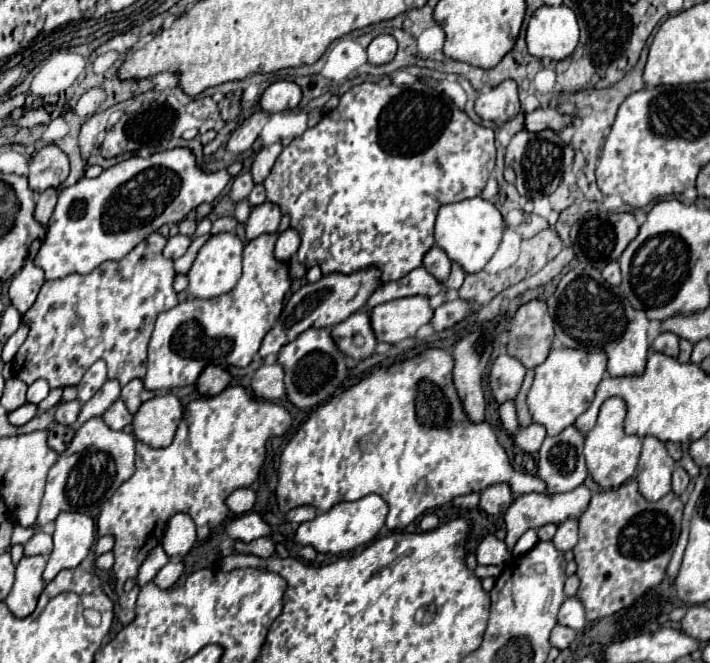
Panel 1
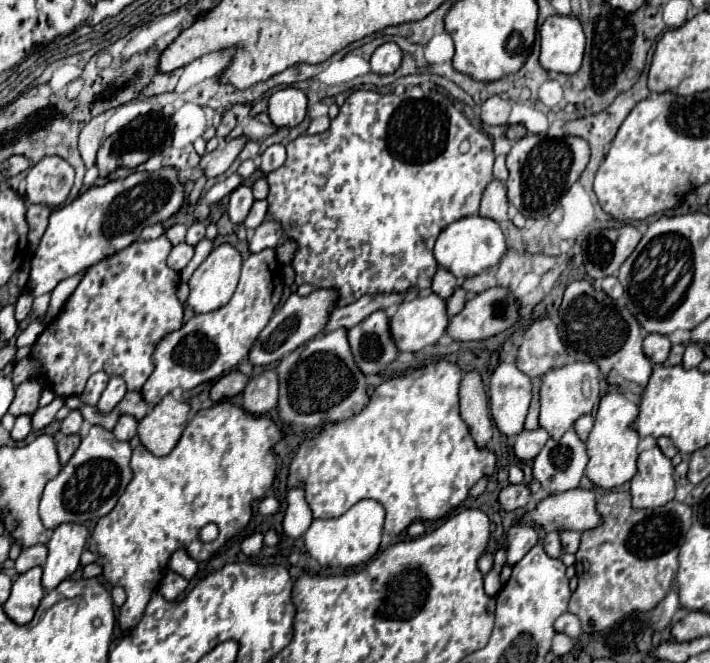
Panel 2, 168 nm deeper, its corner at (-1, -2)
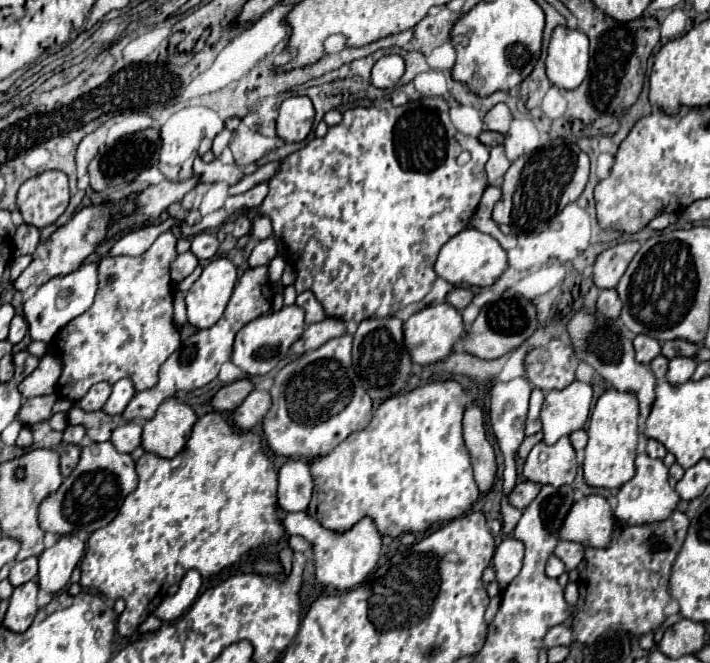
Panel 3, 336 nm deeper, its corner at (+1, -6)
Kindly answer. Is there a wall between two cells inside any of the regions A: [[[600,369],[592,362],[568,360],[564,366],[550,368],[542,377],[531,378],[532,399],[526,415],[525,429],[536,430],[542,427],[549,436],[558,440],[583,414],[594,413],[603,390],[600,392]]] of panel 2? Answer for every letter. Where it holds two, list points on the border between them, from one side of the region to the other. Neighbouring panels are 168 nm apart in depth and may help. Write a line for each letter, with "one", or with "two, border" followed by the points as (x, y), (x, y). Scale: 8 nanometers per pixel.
A: two, border (541, 377), (538, 390), (539, 426)

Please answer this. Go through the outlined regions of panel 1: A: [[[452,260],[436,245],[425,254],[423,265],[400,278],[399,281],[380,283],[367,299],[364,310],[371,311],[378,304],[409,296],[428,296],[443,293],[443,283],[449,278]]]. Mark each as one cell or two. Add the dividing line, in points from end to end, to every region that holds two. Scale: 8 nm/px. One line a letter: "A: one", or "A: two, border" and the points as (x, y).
A: two, border (423, 265), (426, 271), (442, 284)

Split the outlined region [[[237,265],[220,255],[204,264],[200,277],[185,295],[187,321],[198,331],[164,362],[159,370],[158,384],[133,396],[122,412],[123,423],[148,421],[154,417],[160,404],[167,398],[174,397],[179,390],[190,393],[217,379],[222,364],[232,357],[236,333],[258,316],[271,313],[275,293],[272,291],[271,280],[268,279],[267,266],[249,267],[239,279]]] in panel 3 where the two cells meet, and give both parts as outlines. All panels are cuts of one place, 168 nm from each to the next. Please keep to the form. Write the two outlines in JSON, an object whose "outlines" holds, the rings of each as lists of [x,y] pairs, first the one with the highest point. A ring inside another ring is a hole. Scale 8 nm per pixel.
{"outlines":[[[[226,256],[211,259],[185,295],[187,321],[198,331],[214,326],[224,315],[239,280],[237,265]]],[[[267,266],[247,268],[243,276],[237,280],[230,301],[224,310],[224,315],[214,326],[197,331],[193,336],[190,336],[184,344],[181,344],[179,350],[172,353],[159,370],[158,384],[155,384],[153,388],[138,392],[130,400],[122,412],[123,423],[137,420],[140,422],[148,421],[154,417],[160,404],[167,398],[174,397],[179,390],[190,393],[217,379],[222,364],[228,362],[232,357],[236,333],[258,316],[271,313],[270,307],[274,294],[271,280],[268,279]]]]}

